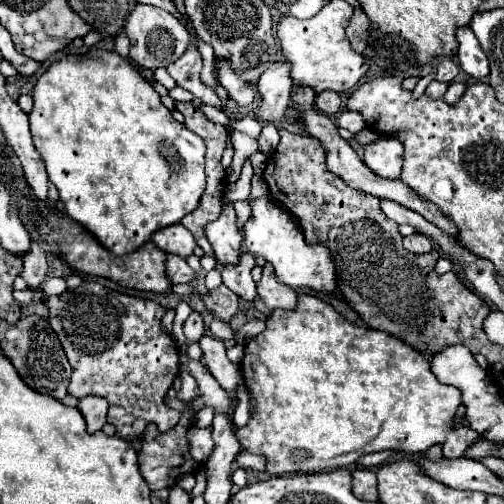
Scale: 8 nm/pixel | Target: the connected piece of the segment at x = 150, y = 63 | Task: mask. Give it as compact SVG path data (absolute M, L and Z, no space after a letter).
M137 4L135 10L129 14L127 24L125 24L125 34L131 42L129 48L129 60L135 66L141 68L159 68L159 66L169 66L173 64L179 56L183 56L189 48L189 32L187 28L169 12L145 4Z

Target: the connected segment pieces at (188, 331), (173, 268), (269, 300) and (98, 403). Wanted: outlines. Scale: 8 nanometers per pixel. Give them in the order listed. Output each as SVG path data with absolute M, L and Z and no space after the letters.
M191 312L185 326L185 338L187 342L199 342L199 338L205 334L205 326L203 326L203 318L197 312Z
M167 256L167 274L173 284L191 282L197 276L195 270L185 262L185 258L179 258L179 256Z
M271 264L263 266L263 276L257 282L257 294L265 302L267 308L277 310L293 310L297 304L297 294L293 288L285 288L283 284L277 284L277 278L273 276Z
M85 396L79 400L79 412L85 418L87 424L87 432L95 434L103 428L103 424L107 422L107 400L99 398L99 396Z

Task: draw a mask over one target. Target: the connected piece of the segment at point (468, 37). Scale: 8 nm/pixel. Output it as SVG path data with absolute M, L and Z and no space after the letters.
M459 28L457 30L457 42L459 42L459 66L475 80L481 80L489 74L489 60L481 52L481 46L477 44L477 38L473 38L471 28Z

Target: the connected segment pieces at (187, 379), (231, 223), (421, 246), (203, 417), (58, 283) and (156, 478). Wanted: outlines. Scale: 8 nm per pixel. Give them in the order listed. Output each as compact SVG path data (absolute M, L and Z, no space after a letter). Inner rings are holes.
M181 372L179 376L181 376L181 388L179 388L179 392L177 392L177 398L179 398L181 402L185 402L185 404L191 404L193 400L199 398L199 388L197 388L193 376L189 376L187 372Z
M225 198L223 200L223 212L221 212L219 220L205 226L205 232L207 232L207 238L213 246L217 264L239 264L239 258L243 254L241 252L243 236L237 230L235 220L237 218L235 218L233 204Z
M415 232L415 234L403 238L403 248L413 252L413 254L427 254L433 250L433 242L425 234Z
M204 407L201 409L194 420L195 426L207 427L212 424L215 410L211 407Z
M47 278L43 284L41 284L41 294L45 296L59 296L65 292L65 280L63 278Z
M183 410L181 420L175 428L171 428L169 432L159 432L155 424L149 424L141 436L141 450L137 456L139 468L141 468L141 476L145 478L145 482L149 484L151 490L161 490L161 488L171 488L173 484L177 484L179 476L183 474L193 474L199 464L193 460L191 452L189 452L189 440L187 440L187 430L191 428L191 410Z

